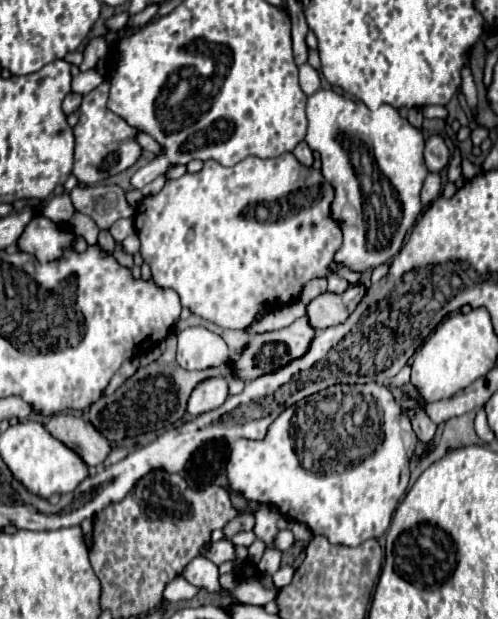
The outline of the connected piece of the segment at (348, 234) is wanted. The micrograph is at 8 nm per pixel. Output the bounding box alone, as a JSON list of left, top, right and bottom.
[306,90,428,272]

